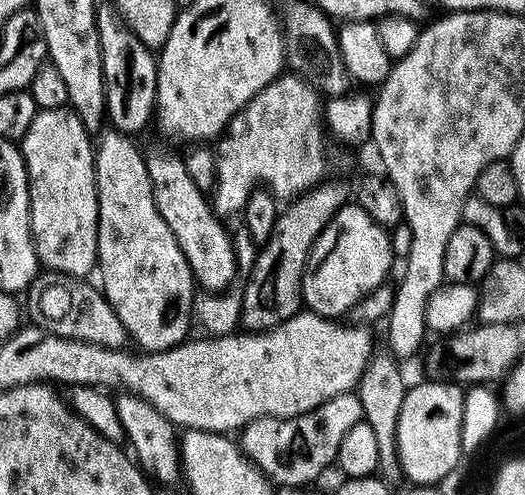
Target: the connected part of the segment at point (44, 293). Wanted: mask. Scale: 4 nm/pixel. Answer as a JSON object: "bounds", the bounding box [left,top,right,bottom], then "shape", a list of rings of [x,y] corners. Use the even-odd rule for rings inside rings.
{"bounds":[26,271,130,349],"shape":[[[51,271],[37,272],[36,278],[26,290],[26,313],[32,316],[31,324],[53,337],[89,341],[107,349],[125,348],[130,341],[128,332],[103,292],[90,282],[88,279],[73,279]]]}

